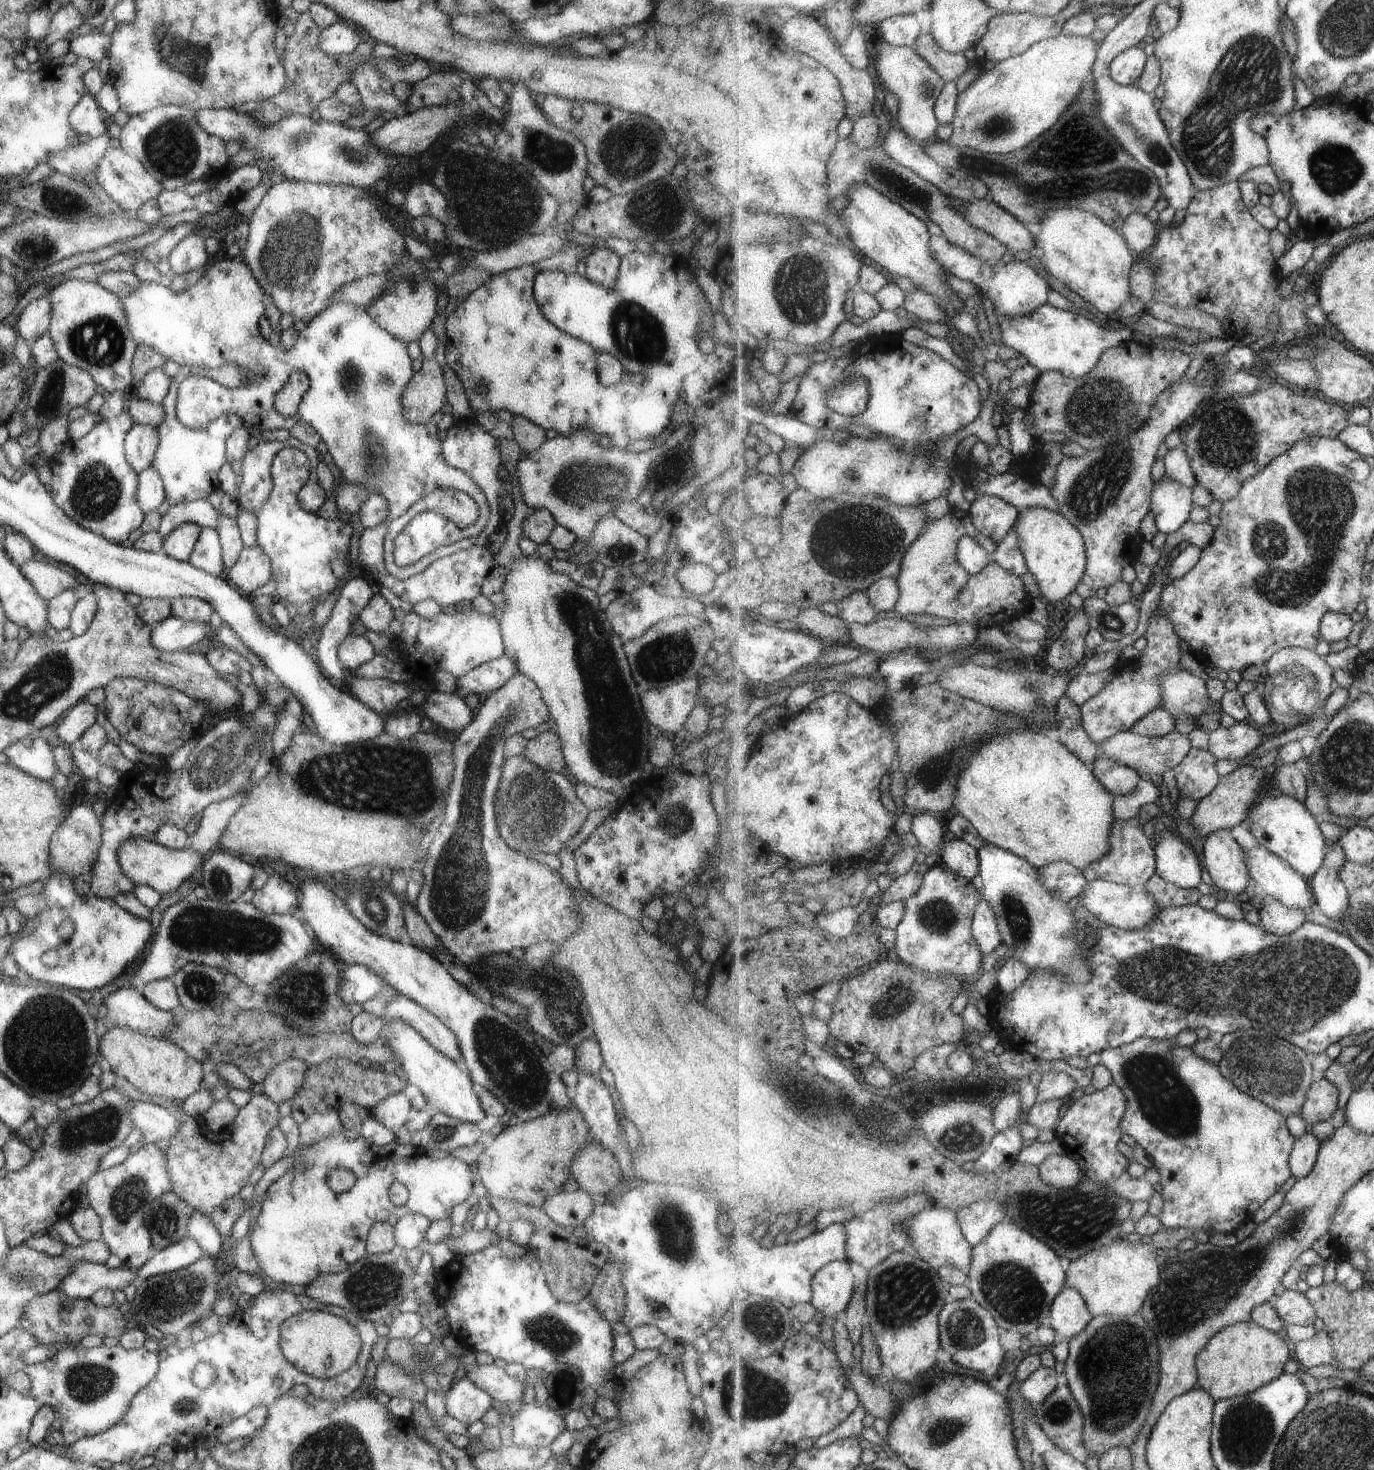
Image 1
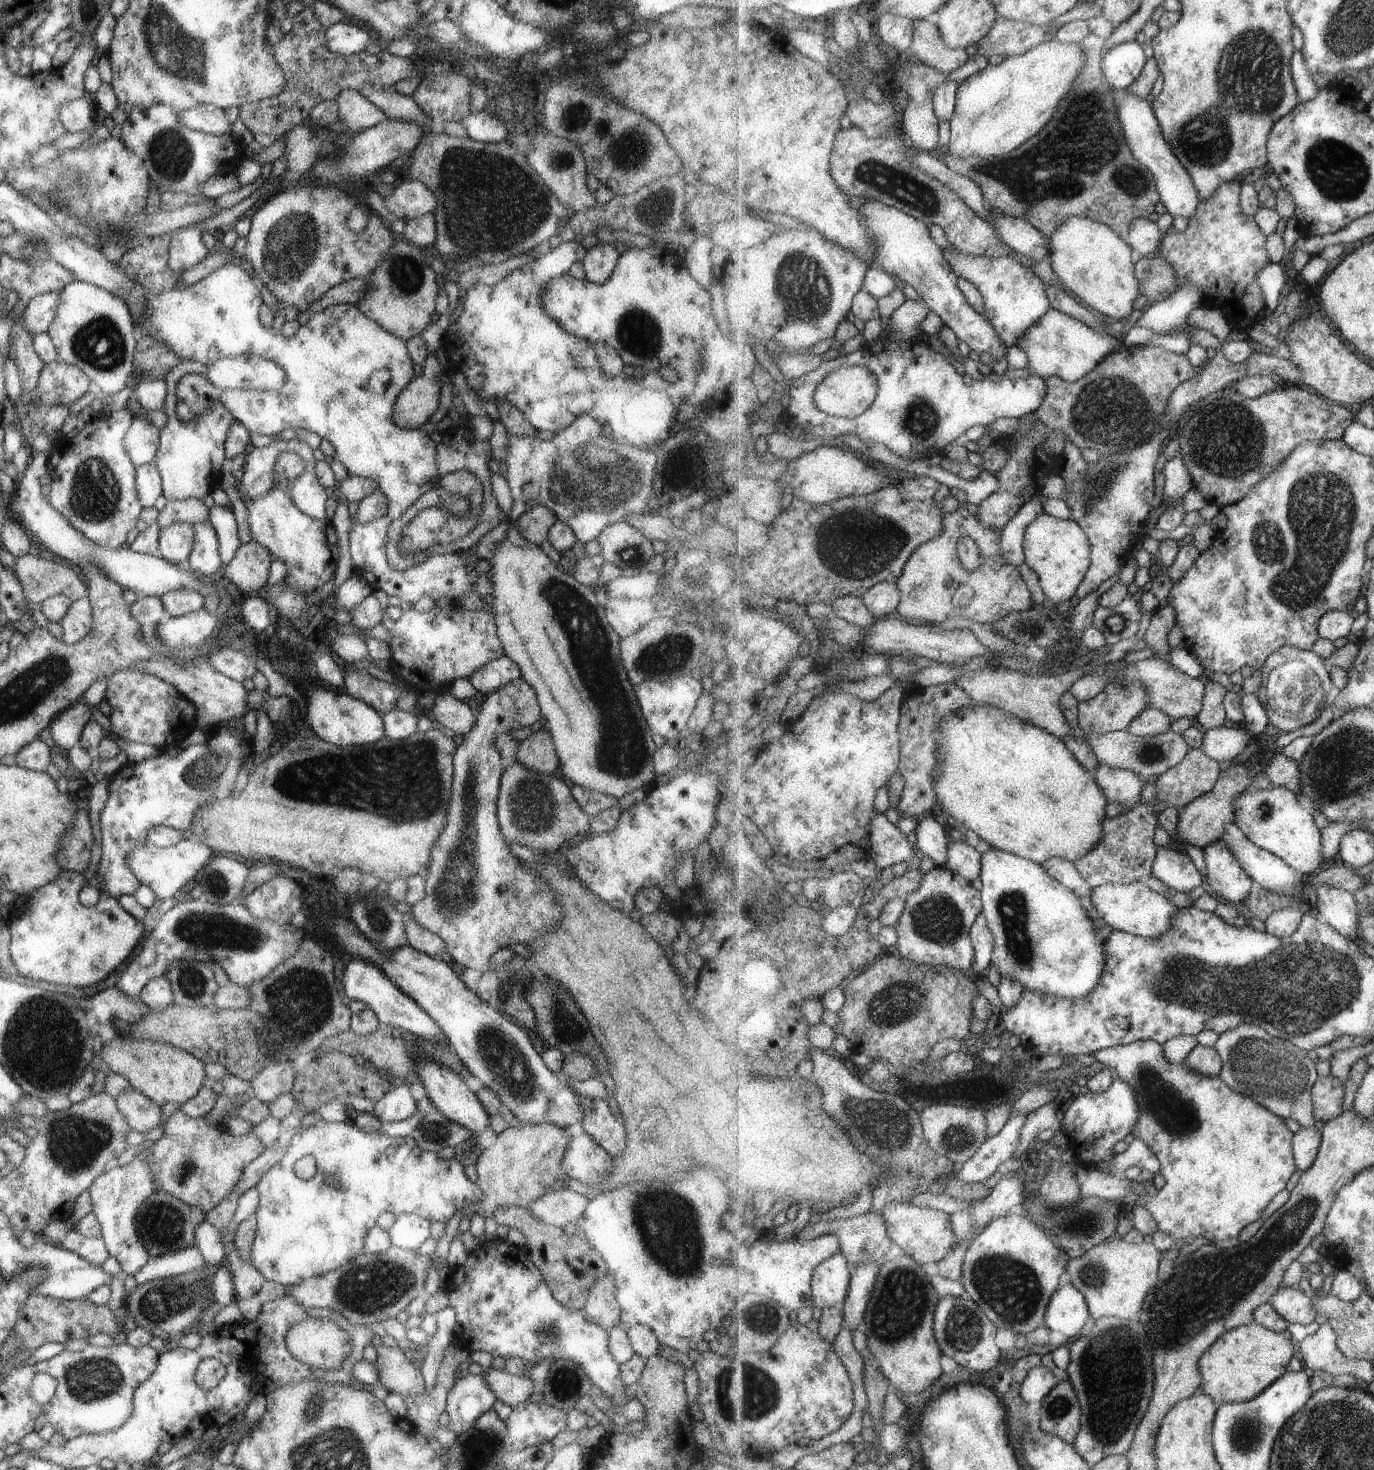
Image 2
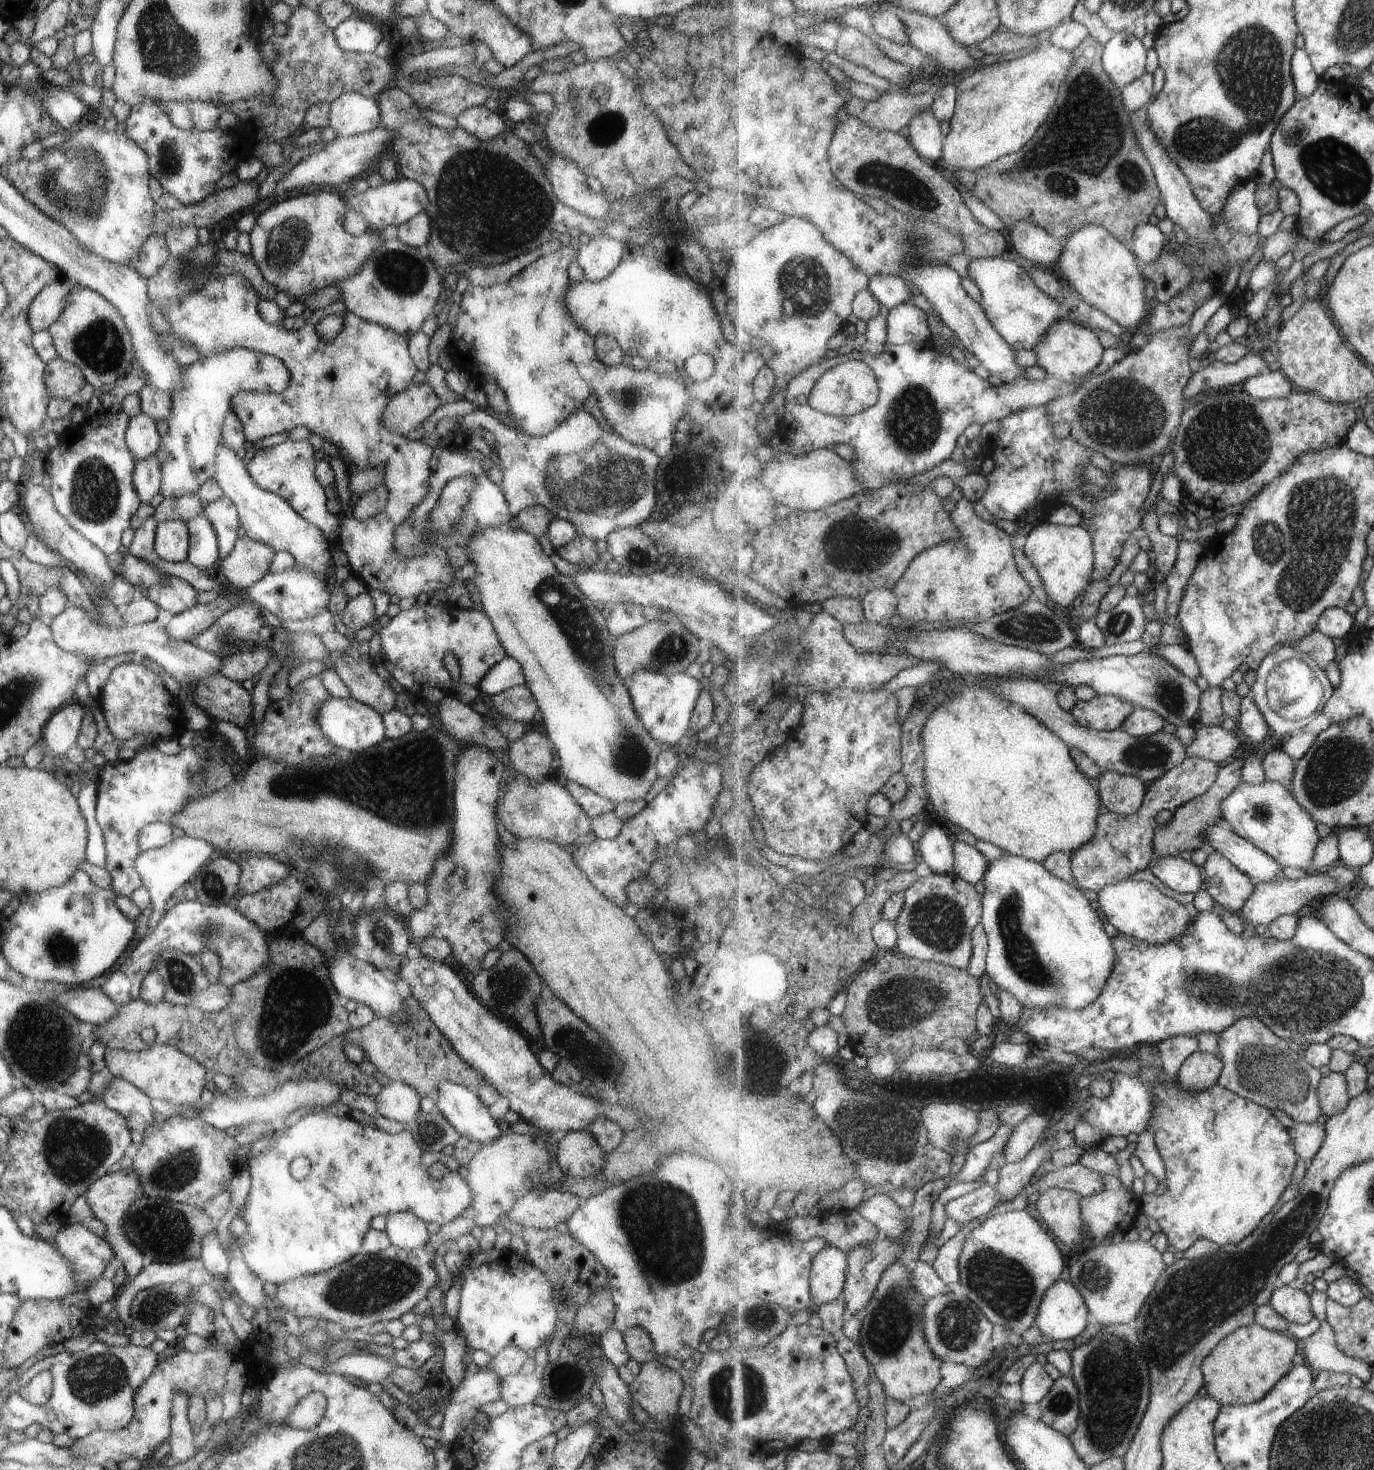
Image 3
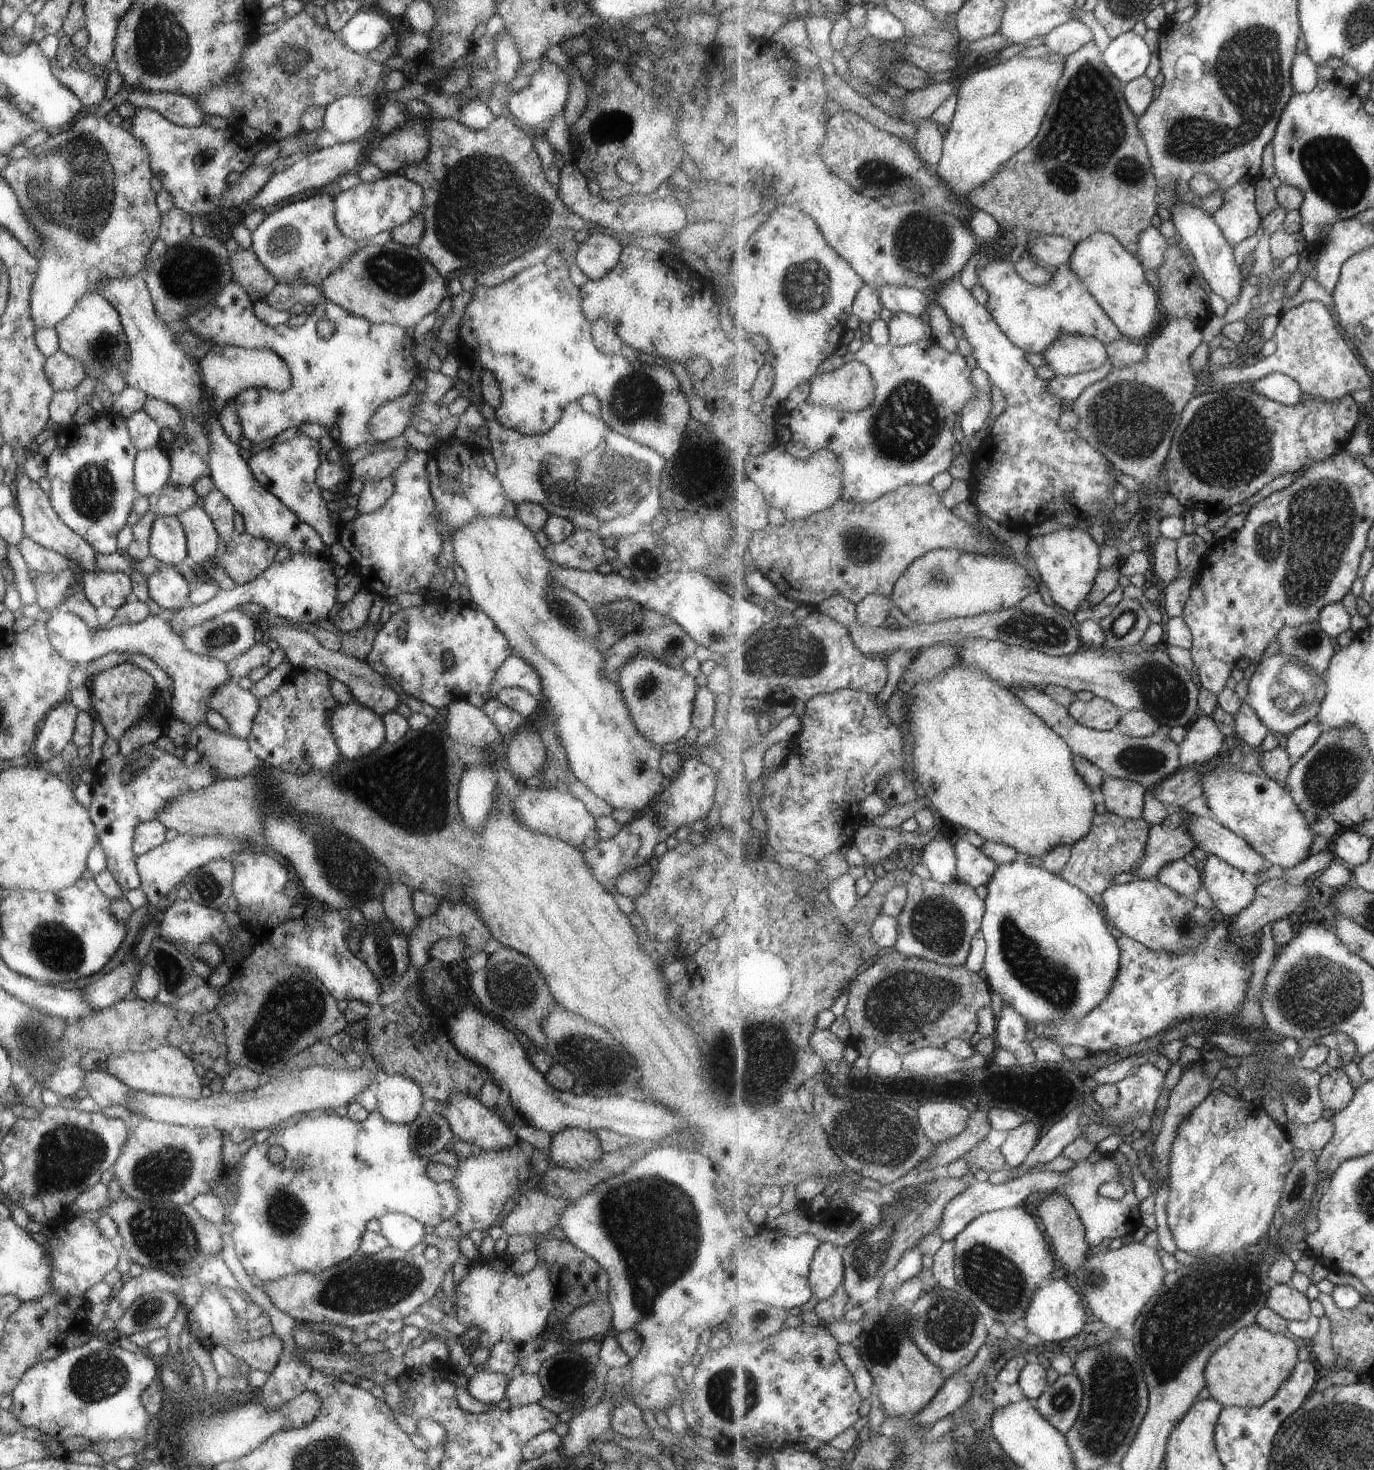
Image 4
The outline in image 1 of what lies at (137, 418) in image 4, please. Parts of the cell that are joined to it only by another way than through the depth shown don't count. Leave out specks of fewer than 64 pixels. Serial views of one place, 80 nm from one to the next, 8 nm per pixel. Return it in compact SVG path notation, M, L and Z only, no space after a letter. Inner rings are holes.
M133 424L124 436L125 462L133 472L141 472L150 466L158 441L156 428L151 425Z

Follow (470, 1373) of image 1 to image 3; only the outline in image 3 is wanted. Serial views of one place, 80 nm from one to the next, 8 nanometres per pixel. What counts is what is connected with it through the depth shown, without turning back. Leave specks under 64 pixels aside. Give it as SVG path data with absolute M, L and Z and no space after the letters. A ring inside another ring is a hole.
M534 1370L526 1375L520 1373L508 1374L498 1378L498 1391L500 1399L508 1407L518 1407L532 1403L535 1396L540 1393L541 1370Z

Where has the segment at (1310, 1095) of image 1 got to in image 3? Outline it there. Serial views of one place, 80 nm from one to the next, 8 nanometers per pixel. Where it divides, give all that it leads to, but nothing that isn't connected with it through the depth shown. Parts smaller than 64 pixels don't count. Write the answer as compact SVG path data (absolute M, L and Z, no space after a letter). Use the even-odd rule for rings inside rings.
M1331 1072L1320 1080L1318 1095L1322 1114L1328 1117L1334 1117L1347 1110L1351 1100L1345 1076L1336 1072Z

